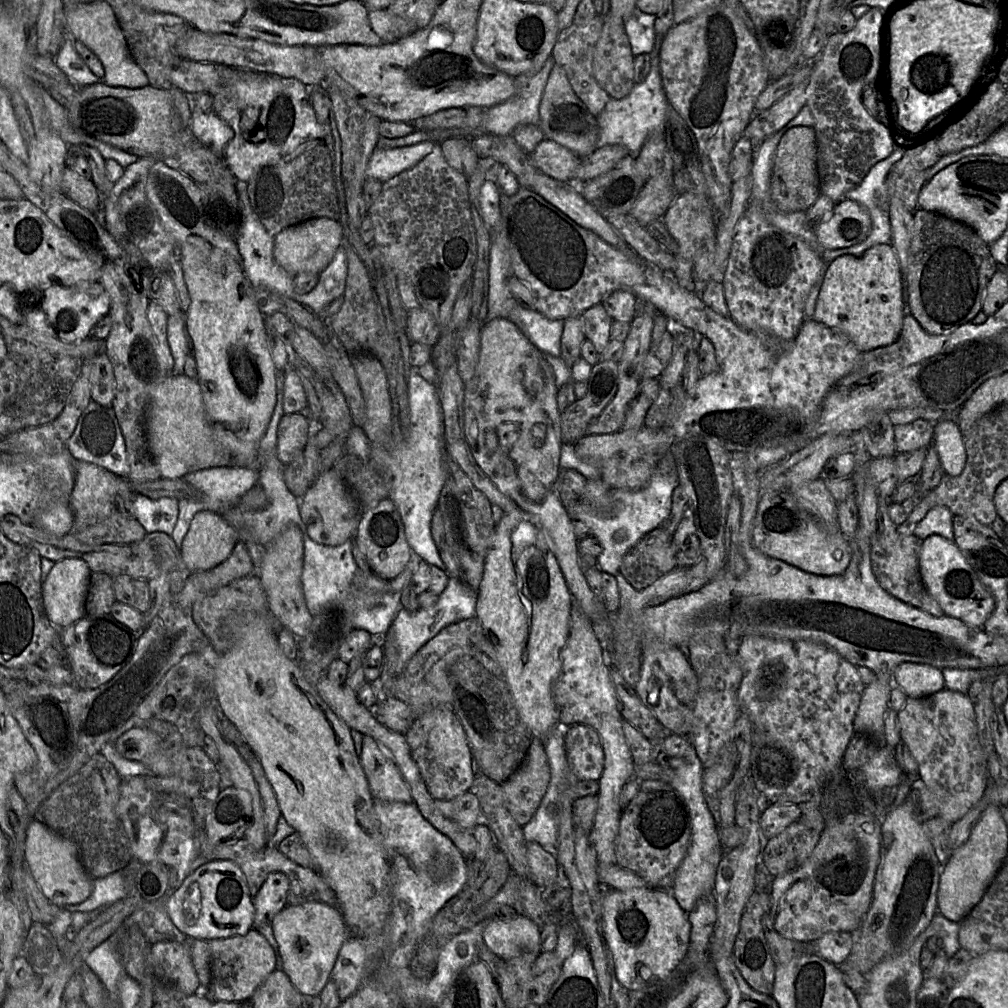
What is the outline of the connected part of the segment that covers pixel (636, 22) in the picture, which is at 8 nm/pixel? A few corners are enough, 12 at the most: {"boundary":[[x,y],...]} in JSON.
{"boundary":[[634,12],[625,30],[634,56],[650,55],[656,15]]}

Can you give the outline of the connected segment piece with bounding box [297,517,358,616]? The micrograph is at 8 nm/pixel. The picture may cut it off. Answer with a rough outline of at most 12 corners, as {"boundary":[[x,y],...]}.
{"boundary":[[308,536],[302,587],[316,616],[347,595],[358,568],[352,540],[337,546]]}

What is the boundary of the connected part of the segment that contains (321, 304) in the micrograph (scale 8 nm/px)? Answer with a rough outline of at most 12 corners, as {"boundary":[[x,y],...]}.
{"boundary":[[341,247],[316,287],[292,299],[316,314],[343,296],[347,259]]}

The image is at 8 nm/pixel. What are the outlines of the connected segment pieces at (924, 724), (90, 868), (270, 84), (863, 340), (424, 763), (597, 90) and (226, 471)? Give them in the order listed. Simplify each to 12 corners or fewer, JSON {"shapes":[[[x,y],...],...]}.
{"shapes":[[[907,698],[900,739],[951,824],[990,783],[973,703]],[[92,756],[33,818],[71,840],[86,874],[132,860],[116,814],[122,778]],[[261,75],[212,110],[234,131],[223,161],[247,183],[323,142],[309,87]],[[892,245],[828,266],[814,319],[861,353],[904,317]],[[450,707],[417,716],[405,738],[435,800],[471,790],[470,745]],[[605,17],[561,31],[552,53],[595,118],[611,98],[593,74]],[[224,465],[184,480],[197,500],[178,500],[173,533],[180,549],[194,515],[222,514],[258,484],[257,469]]]}

